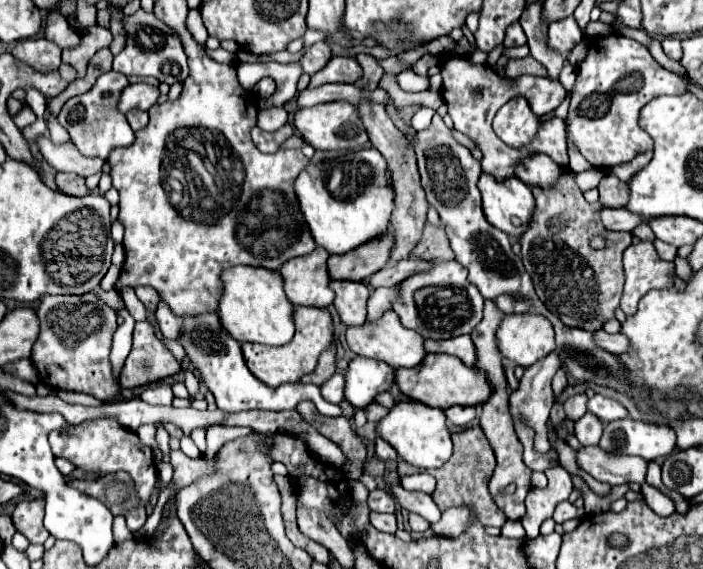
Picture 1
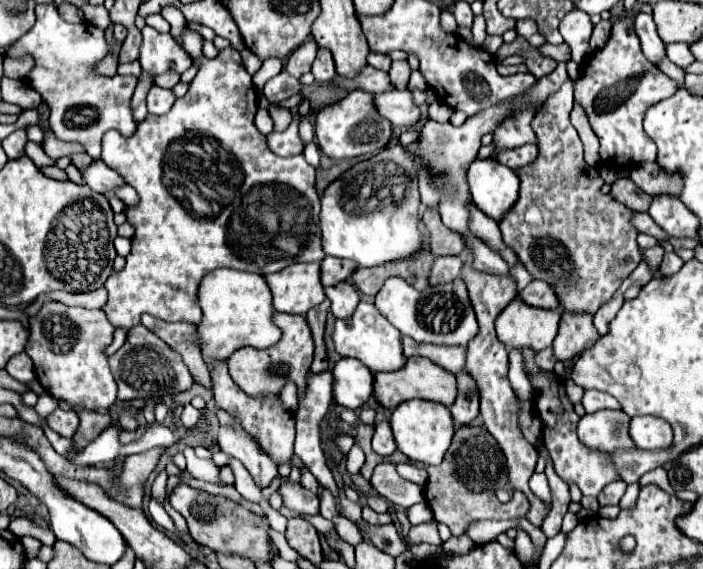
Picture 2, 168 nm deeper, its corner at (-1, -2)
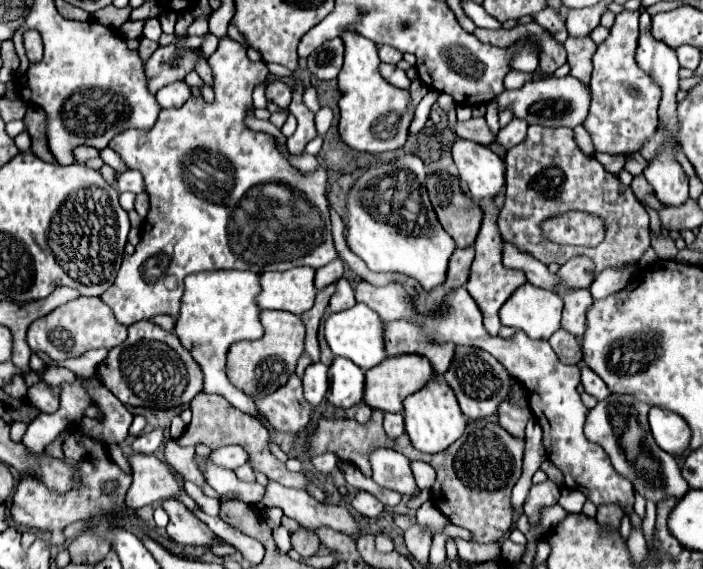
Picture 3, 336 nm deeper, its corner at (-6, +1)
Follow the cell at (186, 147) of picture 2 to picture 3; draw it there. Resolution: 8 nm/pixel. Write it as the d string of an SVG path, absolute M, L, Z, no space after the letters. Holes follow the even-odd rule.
M228 36L220 38L208 64L214 72L216 86L216 100L212 104L192 96L180 108L162 110L150 130L122 132L110 144L128 168L142 172L150 196L150 212L142 226L142 240L132 256L124 256L114 286L102 294L102 300L124 326L150 320L158 314L176 318L184 278L194 272L234 268L262 274L264 270L288 270L296 266L320 268L338 258L330 234L326 172L320 168L314 174L302 174L276 150L270 134L254 132L244 124L246 108L252 106L252 90L268 76L266 64L252 62L246 56L246 46ZM262 186L272 186L272 194L262 196Z

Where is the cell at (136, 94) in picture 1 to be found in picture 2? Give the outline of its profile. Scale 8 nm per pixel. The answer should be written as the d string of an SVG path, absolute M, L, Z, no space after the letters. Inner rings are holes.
M153 85L147 93L147 109L151 115L165 115L173 103L175 103L175 95L171 89Z

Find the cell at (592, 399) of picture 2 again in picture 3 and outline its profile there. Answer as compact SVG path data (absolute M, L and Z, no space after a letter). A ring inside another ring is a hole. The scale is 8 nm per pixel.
M584 362L580 364L580 368L582 368L582 384L584 384L588 394L596 396L598 400L604 400L606 396L610 396L610 390L604 384L604 380L600 380L600 376L596 376Z

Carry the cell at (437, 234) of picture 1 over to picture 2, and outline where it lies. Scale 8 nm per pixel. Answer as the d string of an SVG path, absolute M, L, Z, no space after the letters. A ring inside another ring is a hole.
M425 209L423 225L429 233L431 253L435 257L461 255L463 253L463 239L459 239L459 235L455 235L455 231L447 231L447 227L443 227L437 209Z

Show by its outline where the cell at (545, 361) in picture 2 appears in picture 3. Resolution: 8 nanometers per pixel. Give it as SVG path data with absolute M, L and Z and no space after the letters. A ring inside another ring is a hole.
M560 328L558 332L552 334L550 344L552 344L554 352L558 352L560 362L564 362L564 364L578 364L582 360L582 346L580 346L578 338L572 336L570 332Z

